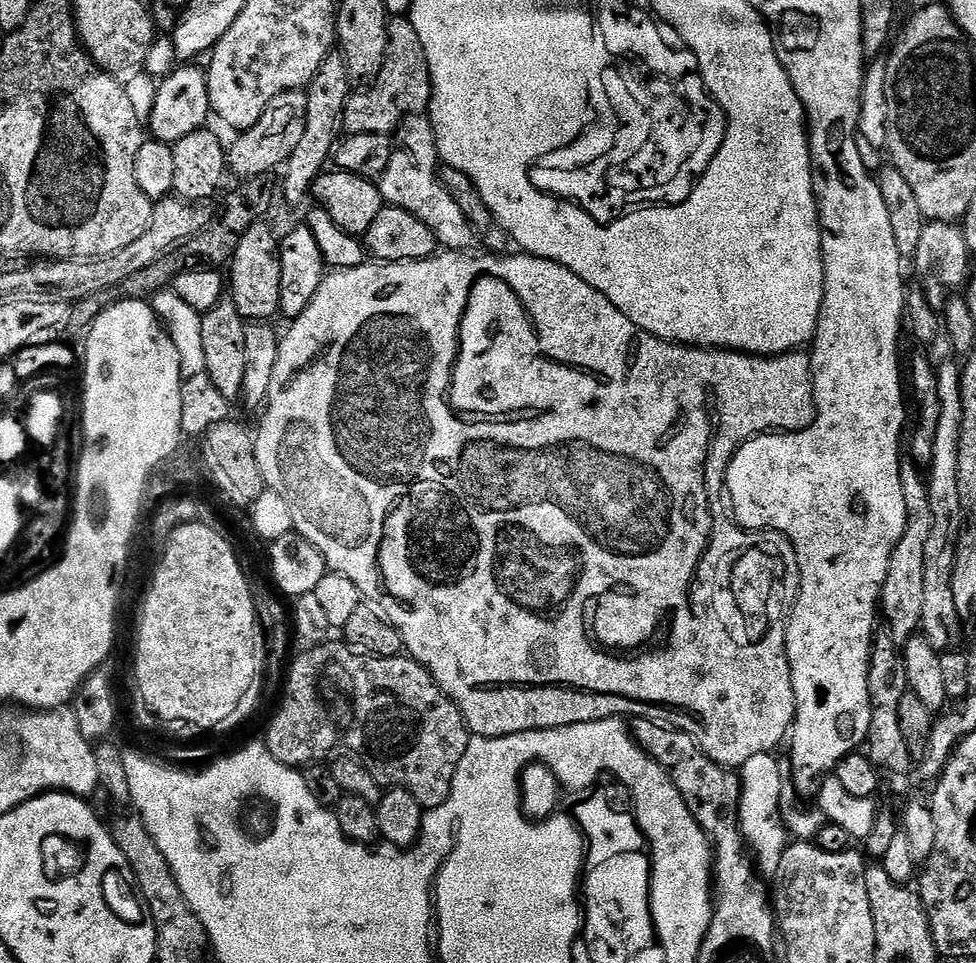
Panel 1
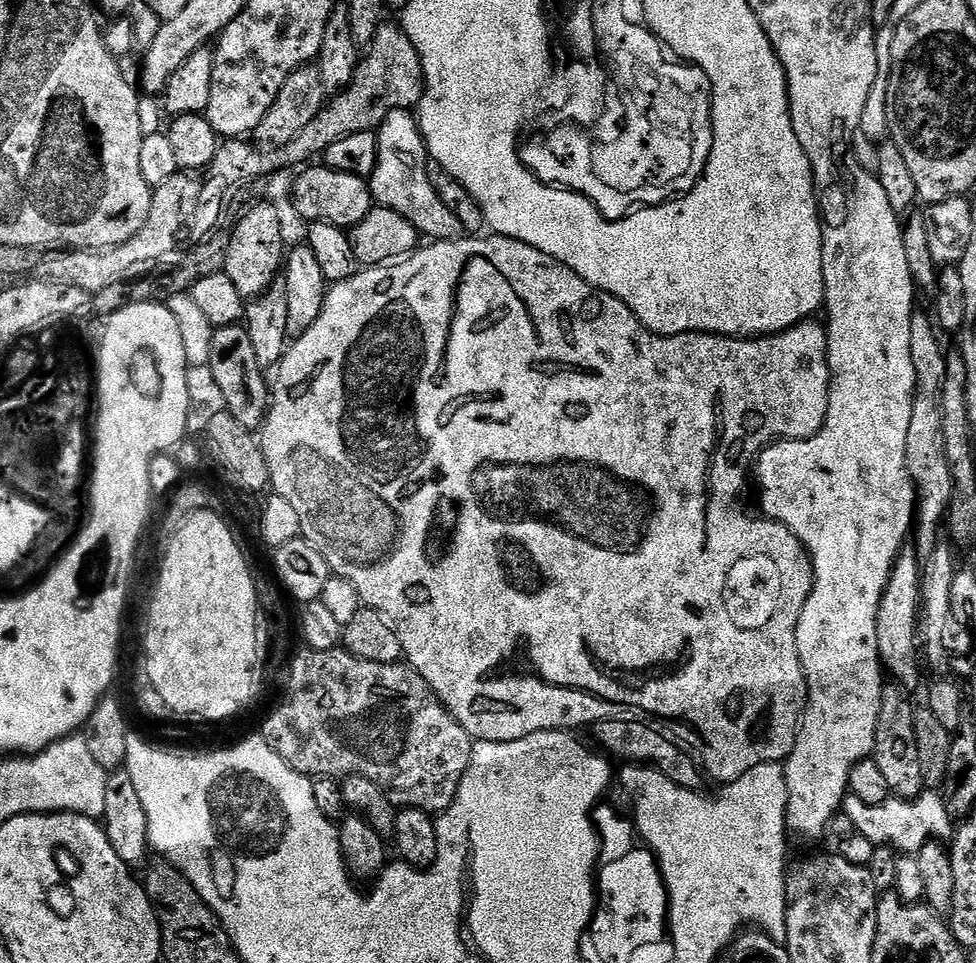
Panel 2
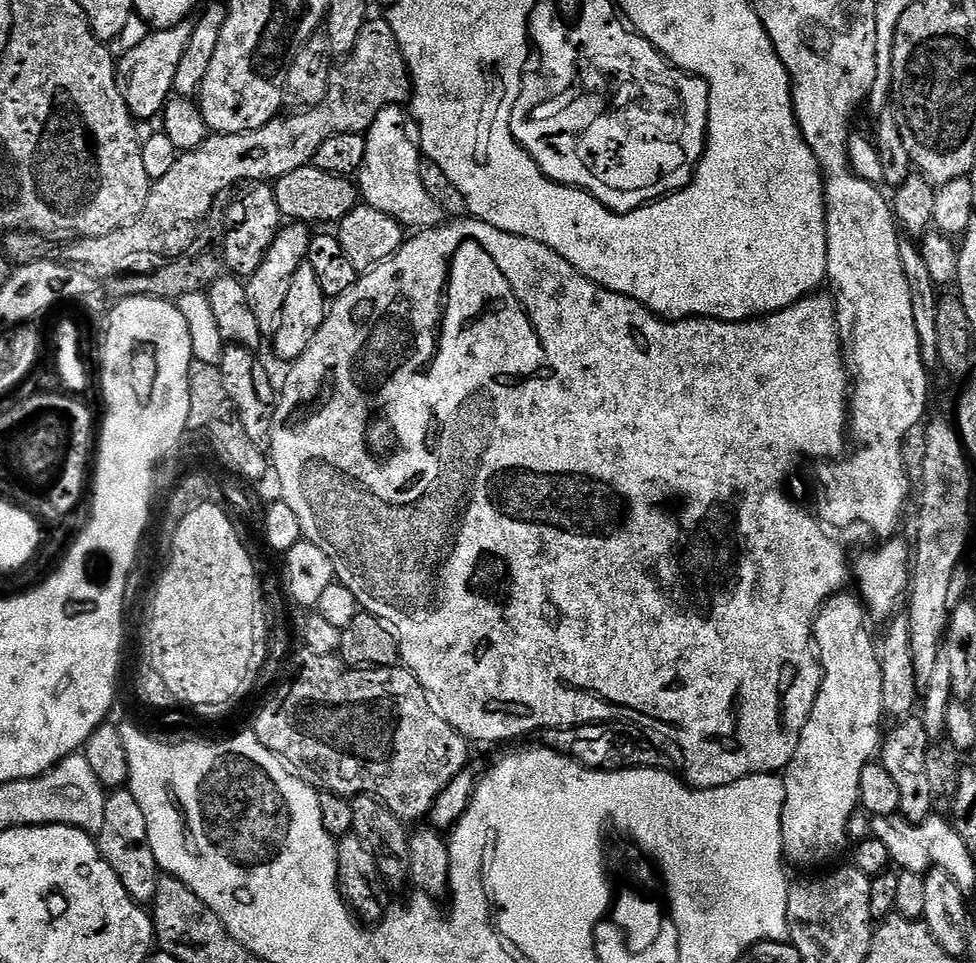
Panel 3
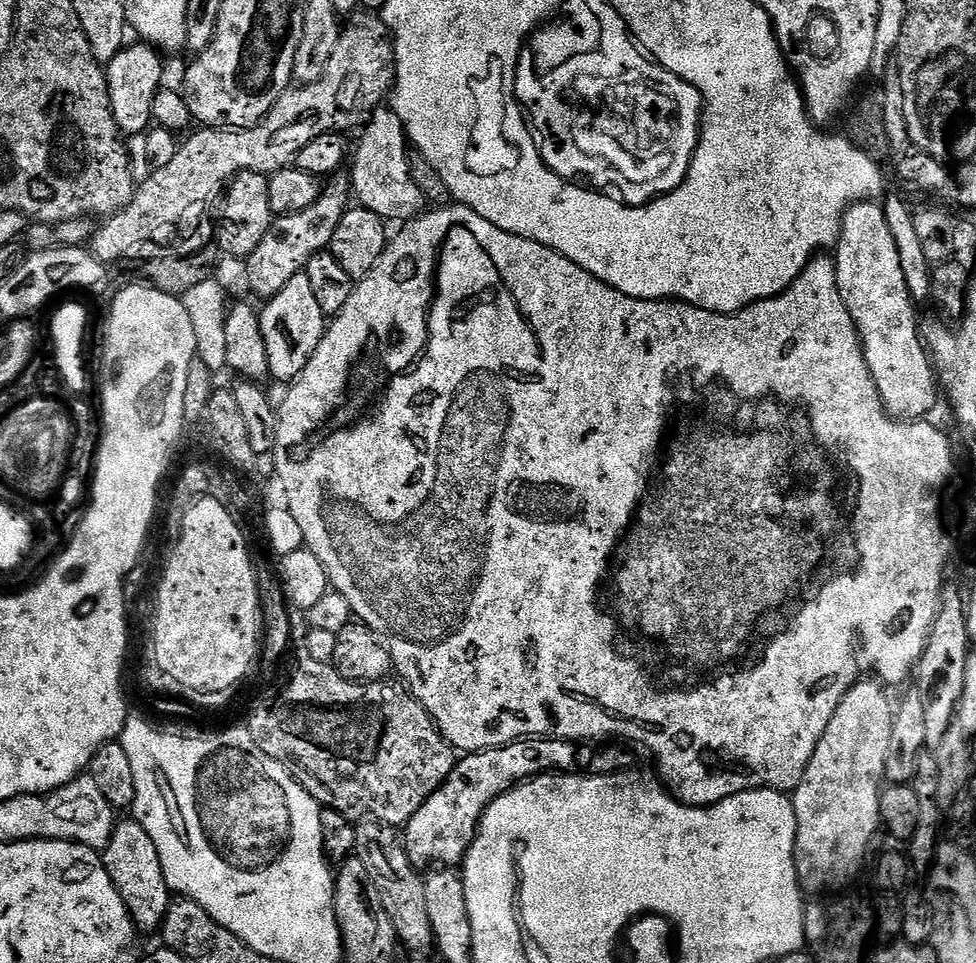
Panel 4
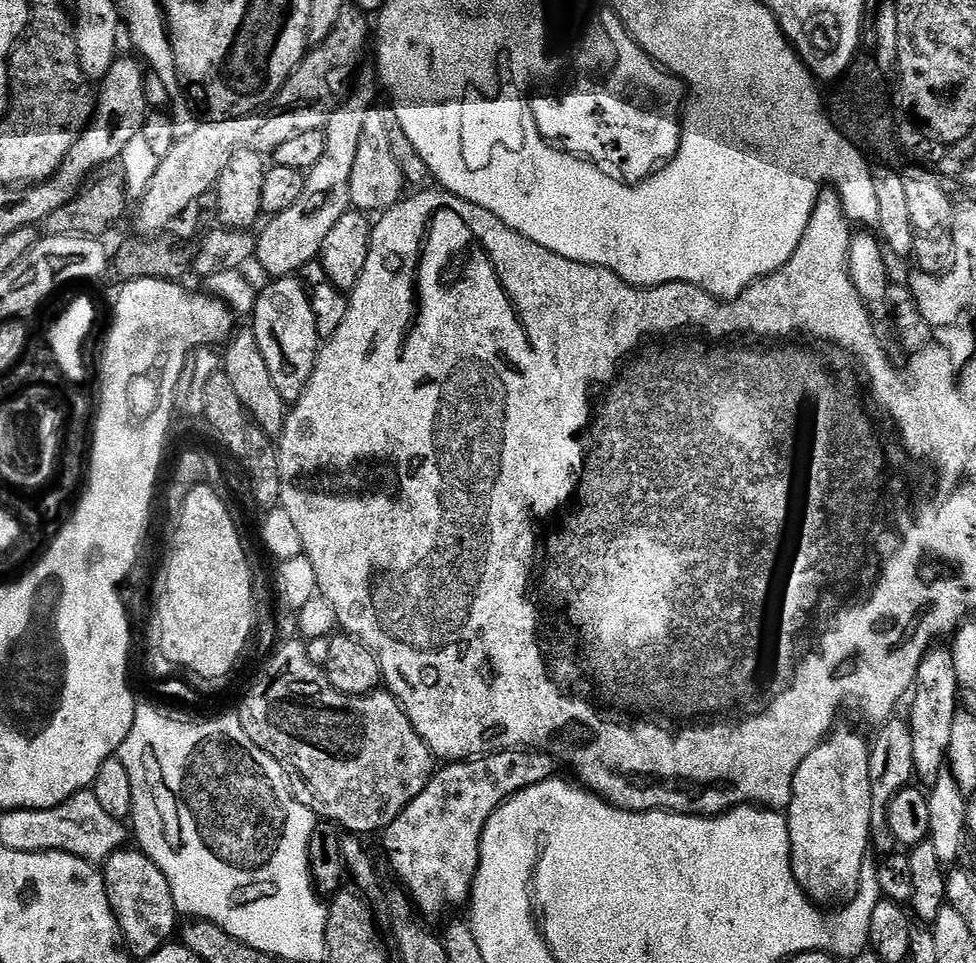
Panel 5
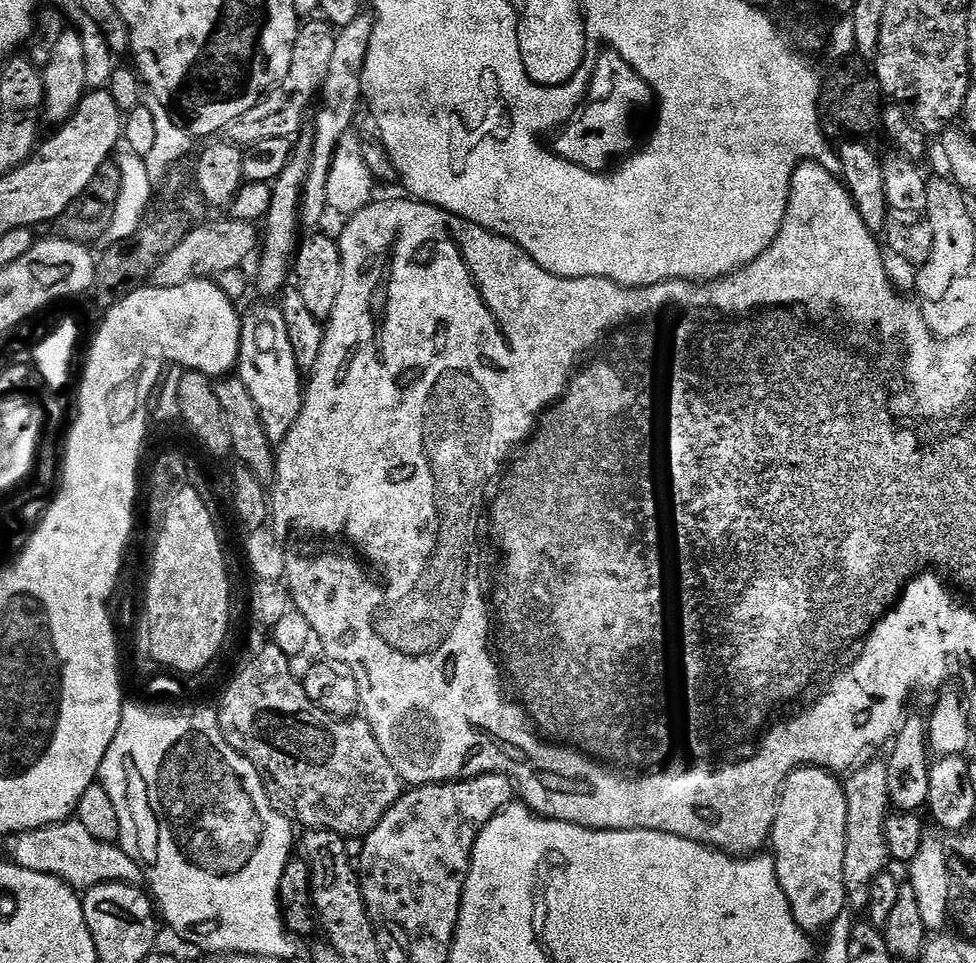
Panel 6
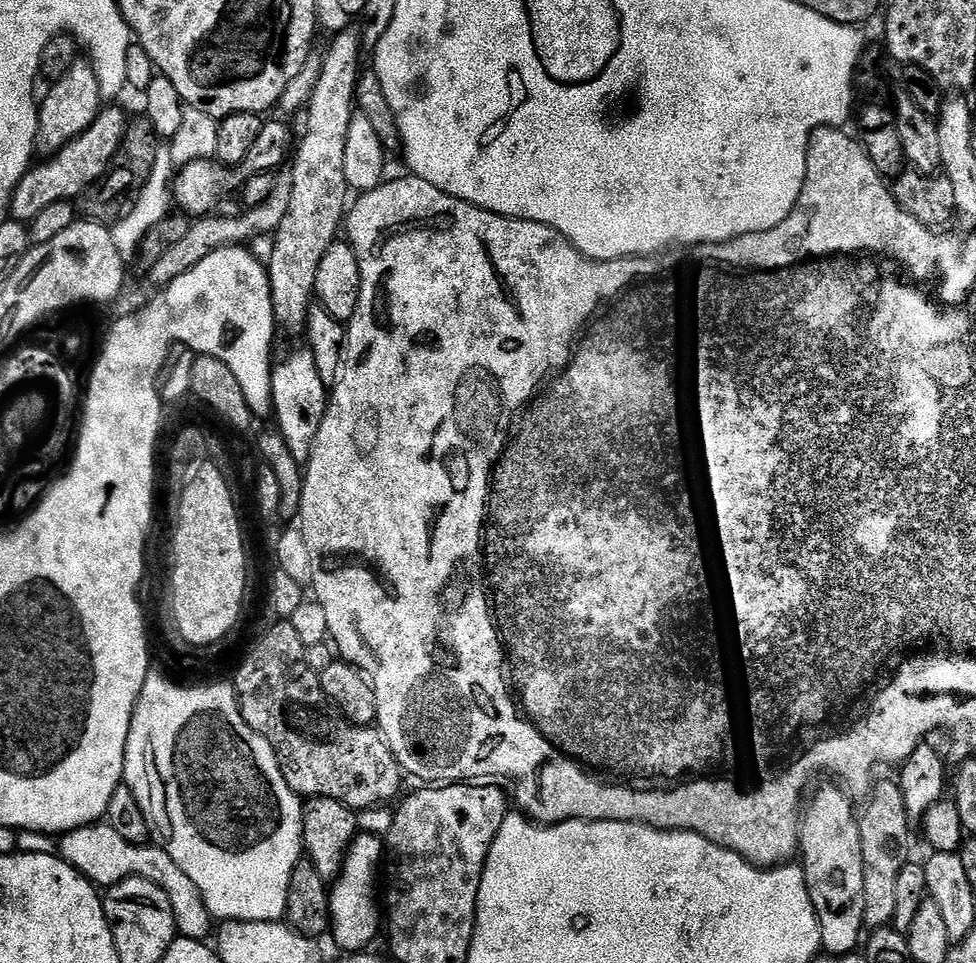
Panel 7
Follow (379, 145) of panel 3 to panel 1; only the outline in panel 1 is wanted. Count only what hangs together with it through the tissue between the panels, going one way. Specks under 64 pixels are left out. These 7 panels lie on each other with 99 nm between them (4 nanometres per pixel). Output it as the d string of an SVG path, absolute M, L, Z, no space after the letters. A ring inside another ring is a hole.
M427 115L408 116L394 133L389 165L378 179L381 198L385 205L406 210L414 214L414 218L426 222L436 236L437 245L453 252L464 252L471 249L468 247L475 242L476 236L459 202L440 185L436 164L438 153L431 119Z

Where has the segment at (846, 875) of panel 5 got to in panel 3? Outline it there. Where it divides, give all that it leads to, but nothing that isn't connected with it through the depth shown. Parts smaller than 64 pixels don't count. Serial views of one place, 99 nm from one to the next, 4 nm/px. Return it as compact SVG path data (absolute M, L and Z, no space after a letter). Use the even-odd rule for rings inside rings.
M844 595L826 601L816 616L814 651L822 673L820 693L800 735L798 750L782 772L786 790L784 859L800 868L816 868L834 859L844 843L849 843L848 823L860 808L862 770L873 763L882 747L880 716L885 710L878 644L868 633L864 604L855 595Z

